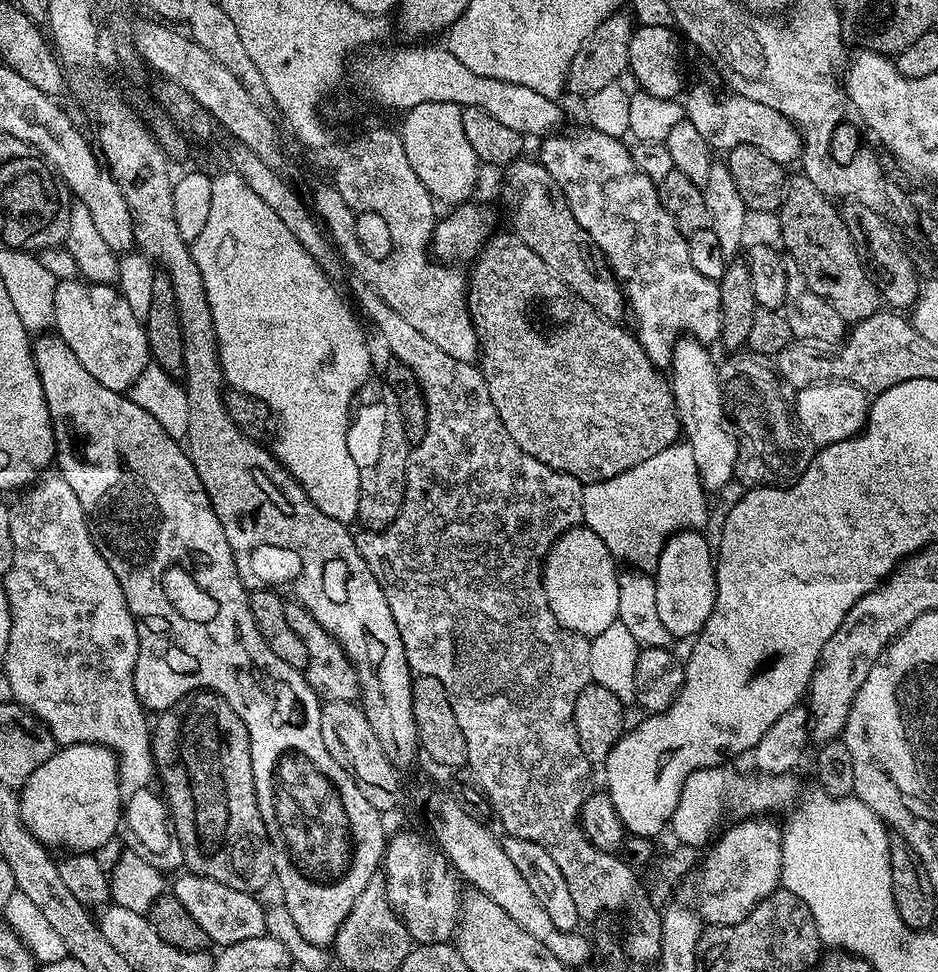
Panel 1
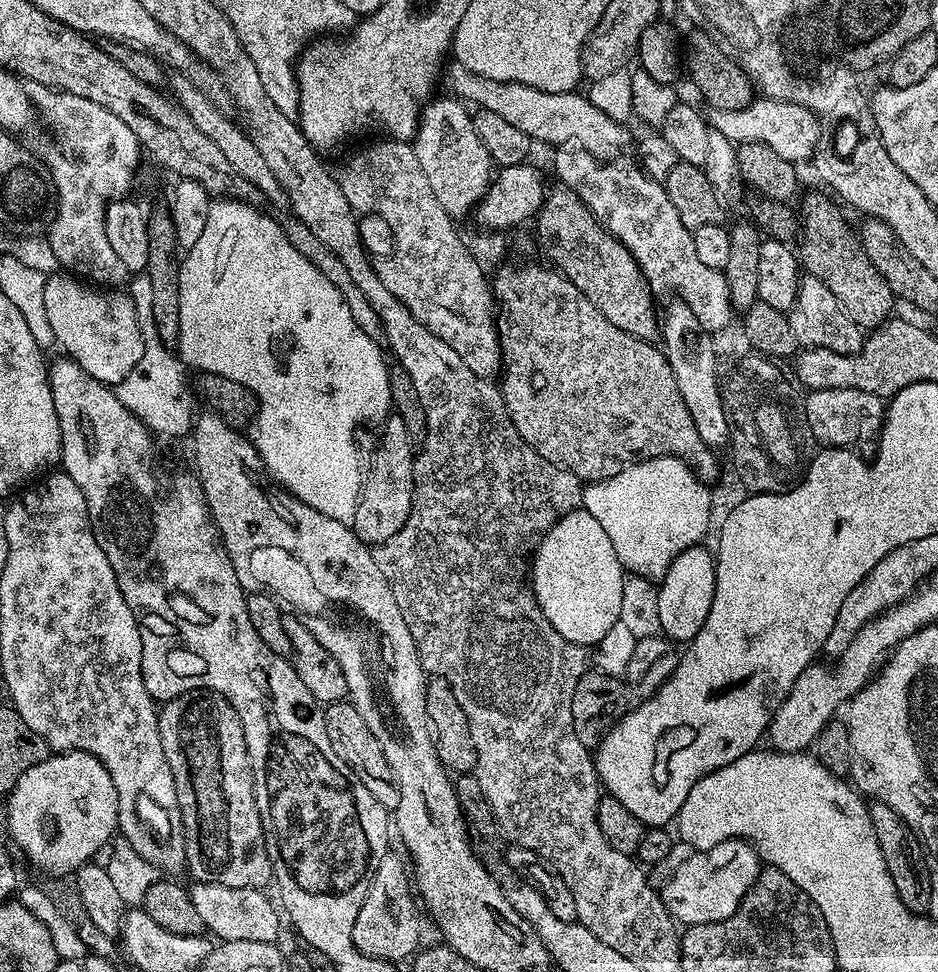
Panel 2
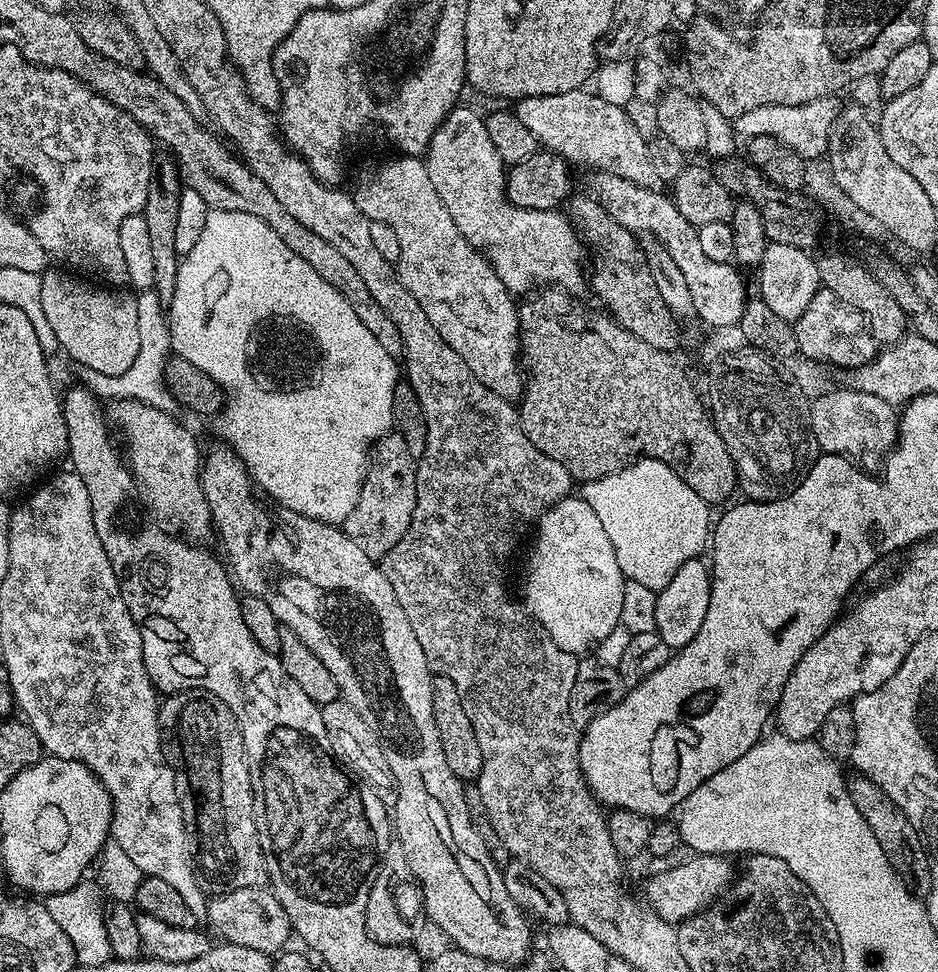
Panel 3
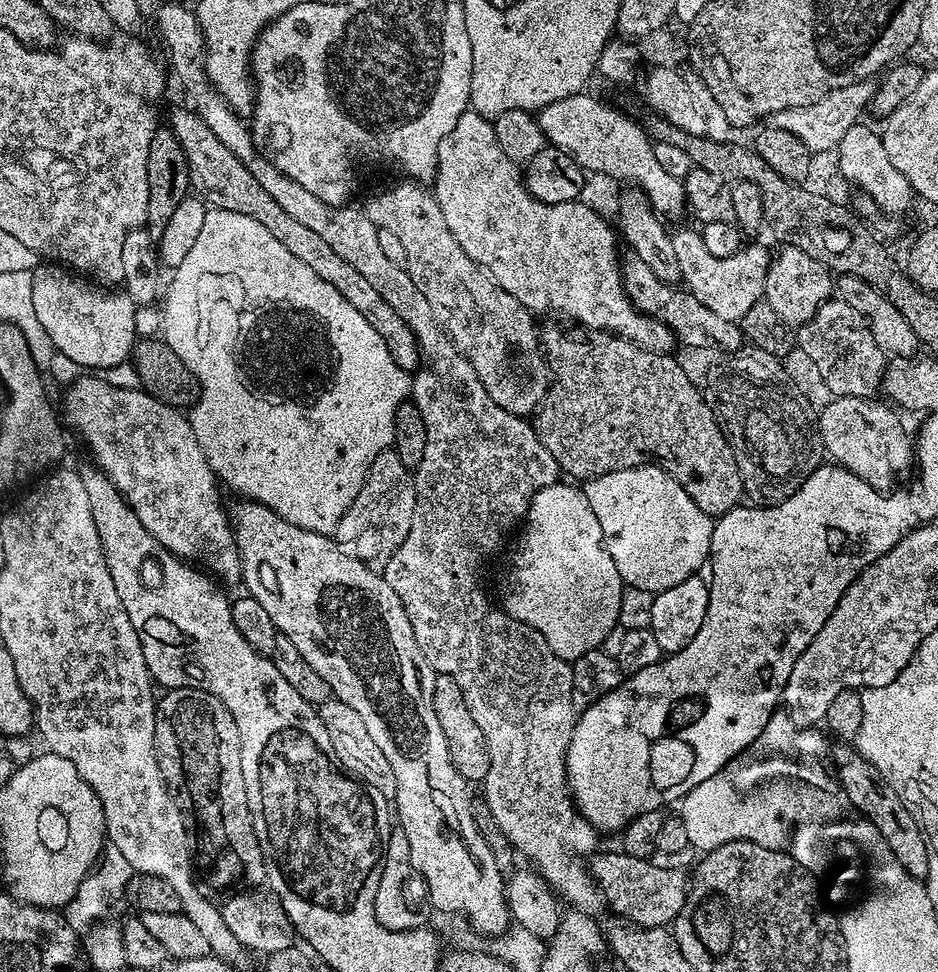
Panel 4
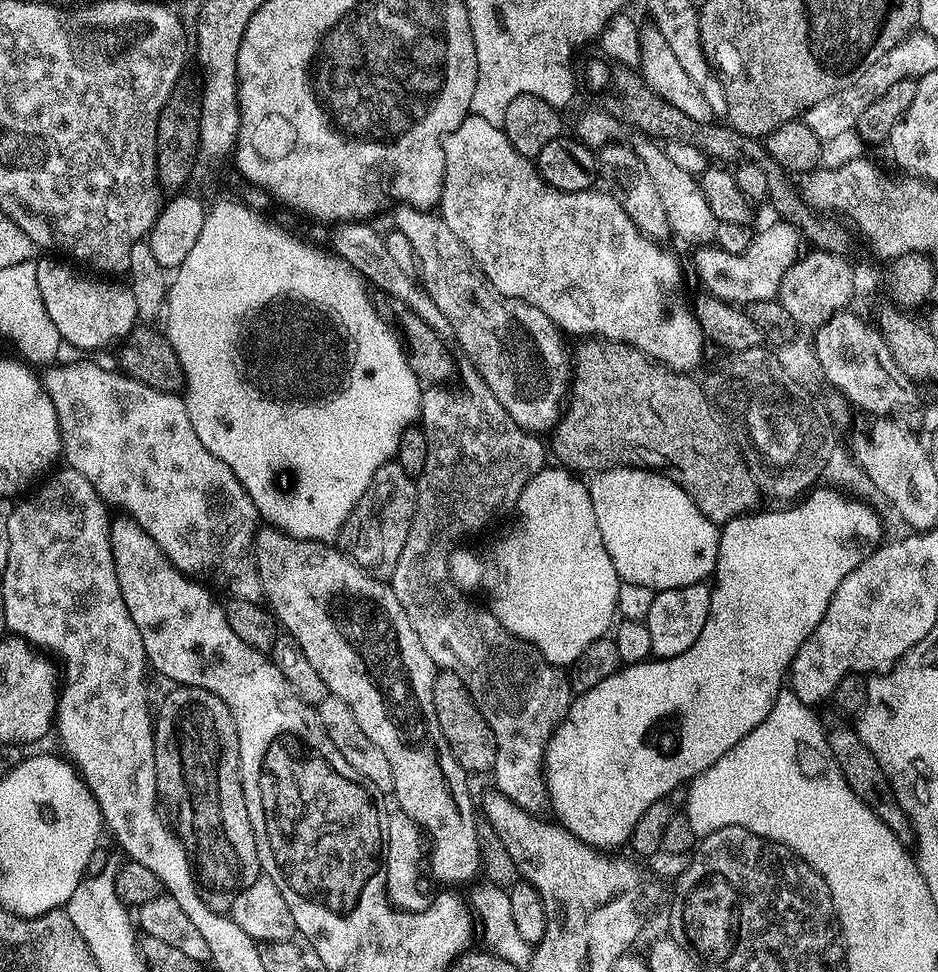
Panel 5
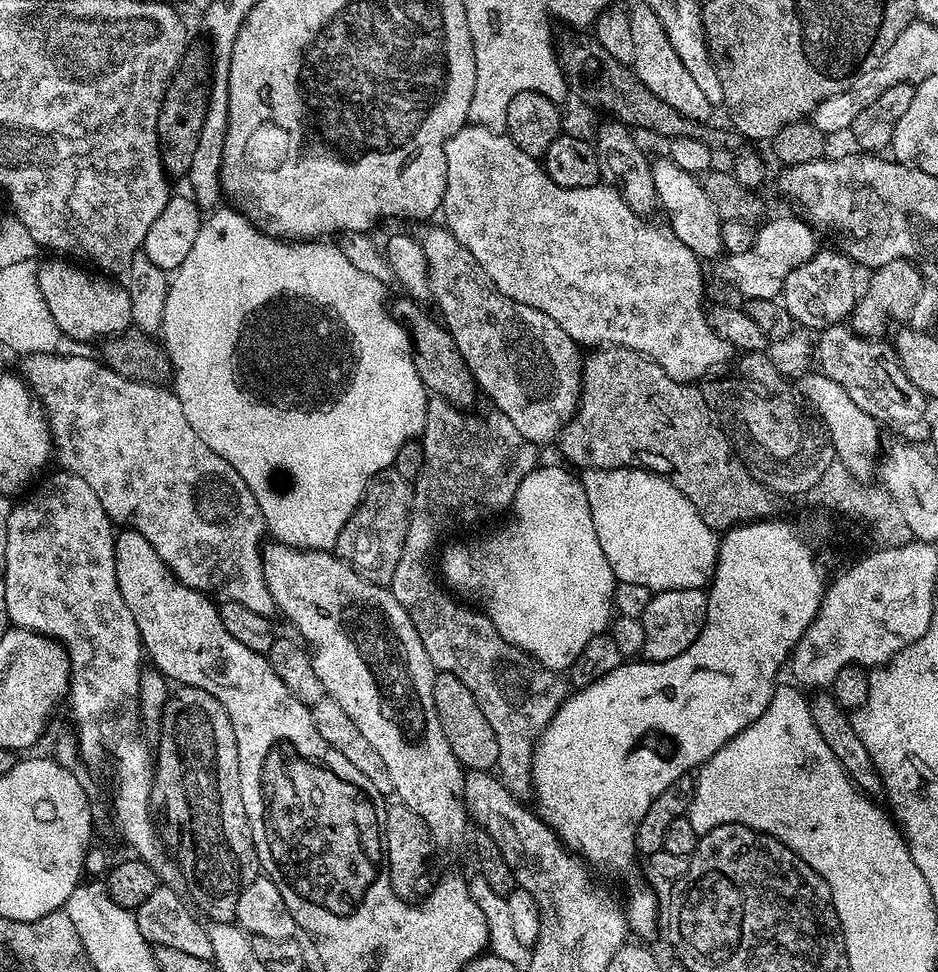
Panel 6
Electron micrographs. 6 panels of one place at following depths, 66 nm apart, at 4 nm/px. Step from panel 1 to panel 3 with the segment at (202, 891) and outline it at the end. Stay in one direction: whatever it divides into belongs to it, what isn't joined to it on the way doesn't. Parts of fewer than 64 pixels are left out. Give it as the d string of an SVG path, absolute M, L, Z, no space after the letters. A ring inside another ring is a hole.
M261 886L233 888L219 894L221 896L213 895L209 899L206 918L212 922L211 931L216 931L221 941L269 954L279 953L287 945L284 943L287 942L288 936L293 935L292 923L282 902L278 902L275 892Z

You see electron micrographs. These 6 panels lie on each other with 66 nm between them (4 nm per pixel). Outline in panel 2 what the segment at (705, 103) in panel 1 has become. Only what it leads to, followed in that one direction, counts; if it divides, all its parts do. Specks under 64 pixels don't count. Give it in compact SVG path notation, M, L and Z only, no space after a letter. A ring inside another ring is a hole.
M756 98L751 104L742 106L738 110L715 109L710 116L711 131L722 134L733 144L746 142L762 142L775 150L781 158L793 162L808 160L817 155L822 125L815 112L806 106L793 104L790 100L777 100L775 98Z

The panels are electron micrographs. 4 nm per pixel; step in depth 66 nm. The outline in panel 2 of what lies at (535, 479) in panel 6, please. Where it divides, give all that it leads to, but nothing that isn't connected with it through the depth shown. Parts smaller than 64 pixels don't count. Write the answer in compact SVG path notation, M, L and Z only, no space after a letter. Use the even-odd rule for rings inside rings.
M583 510L566 514L545 534L530 569L532 592L542 614L562 638L581 646L595 646L610 634L610 626L619 624L625 575L606 530L594 514Z

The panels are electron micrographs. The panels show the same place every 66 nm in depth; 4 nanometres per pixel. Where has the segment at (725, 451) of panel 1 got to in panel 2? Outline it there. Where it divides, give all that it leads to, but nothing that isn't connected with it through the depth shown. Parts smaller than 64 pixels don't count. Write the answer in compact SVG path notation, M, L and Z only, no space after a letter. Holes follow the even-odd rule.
M673 299L673 304L662 312L662 351L668 357L674 370L674 378L678 382L678 394L682 394L682 402L686 402L686 410L690 410L690 418L694 418L694 426L698 426L698 438L708 448L720 450L729 443L728 423L722 410L720 391L716 381L716 348L712 345L713 337L705 332L702 322L694 318L694 310L686 306L682 299Z

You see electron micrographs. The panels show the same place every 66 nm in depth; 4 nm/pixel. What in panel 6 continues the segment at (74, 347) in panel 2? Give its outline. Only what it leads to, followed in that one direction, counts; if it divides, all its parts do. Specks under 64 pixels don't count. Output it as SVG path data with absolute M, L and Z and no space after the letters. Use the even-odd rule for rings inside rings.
M64 258L48 259L52 260L39 261L38 287L42 290L42 298L46 298L46 306L50 306L50 314L54 314L54 322L58 322L61 333L69 341L100 342L110 336L119 336L130 327L132 324L130 294L123 283L115 284L112 281L115 279L105 278L91 271L83 272L80 269L83 267Z

